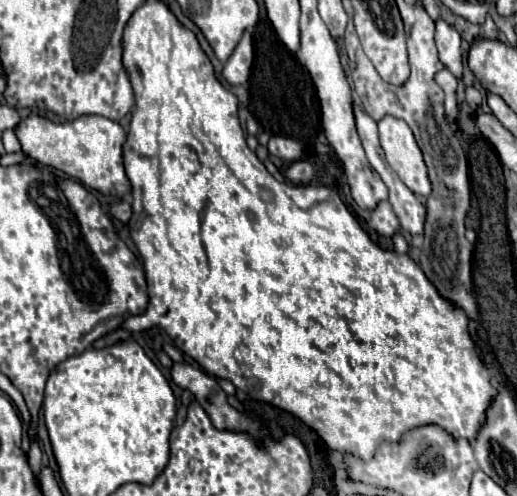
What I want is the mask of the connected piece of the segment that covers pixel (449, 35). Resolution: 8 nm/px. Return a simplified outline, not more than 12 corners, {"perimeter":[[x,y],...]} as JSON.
{"perimeter":[[437,21],[439,61],[457,79],[463,75],[461,35]]}

